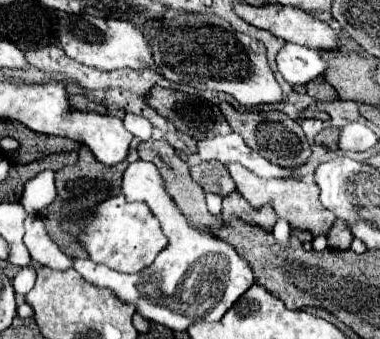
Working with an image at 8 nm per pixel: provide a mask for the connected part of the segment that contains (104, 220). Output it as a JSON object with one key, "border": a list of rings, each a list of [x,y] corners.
{"border":[[[116,195],[96,209],[94,221],[91,222],[73,222],[82,217],[68,215],[62,227],[68,233],[72,233],[80,243],[84,243],[88,255],[92,261],[102,263],[110,269],[124,271],[124,273],[138,273],[152,265],[156,255],[168,245],[166,235],[162,233],[160,221],[156,215],[150,211],[146,203],[130,203],[126,201],[124,195]]]}

